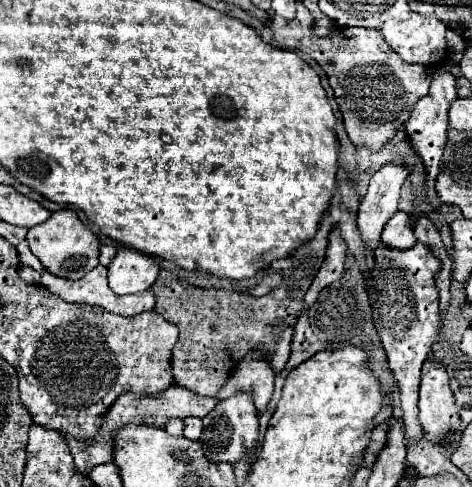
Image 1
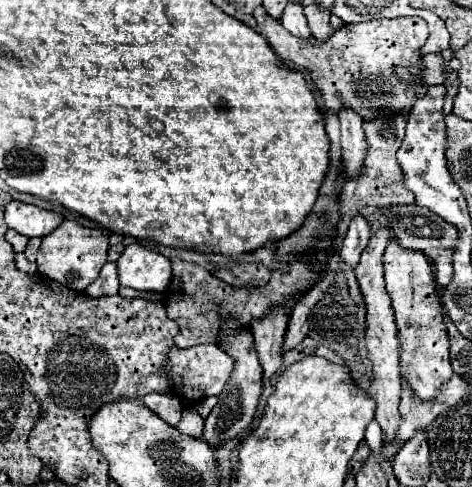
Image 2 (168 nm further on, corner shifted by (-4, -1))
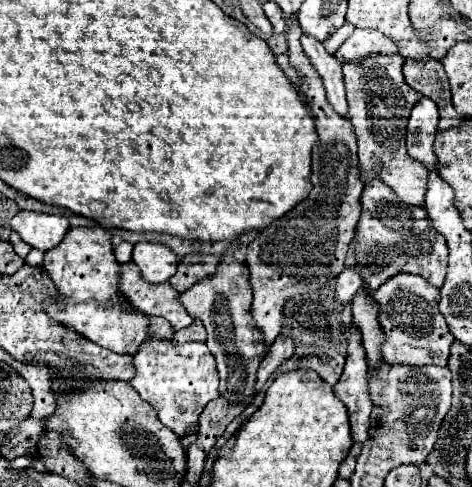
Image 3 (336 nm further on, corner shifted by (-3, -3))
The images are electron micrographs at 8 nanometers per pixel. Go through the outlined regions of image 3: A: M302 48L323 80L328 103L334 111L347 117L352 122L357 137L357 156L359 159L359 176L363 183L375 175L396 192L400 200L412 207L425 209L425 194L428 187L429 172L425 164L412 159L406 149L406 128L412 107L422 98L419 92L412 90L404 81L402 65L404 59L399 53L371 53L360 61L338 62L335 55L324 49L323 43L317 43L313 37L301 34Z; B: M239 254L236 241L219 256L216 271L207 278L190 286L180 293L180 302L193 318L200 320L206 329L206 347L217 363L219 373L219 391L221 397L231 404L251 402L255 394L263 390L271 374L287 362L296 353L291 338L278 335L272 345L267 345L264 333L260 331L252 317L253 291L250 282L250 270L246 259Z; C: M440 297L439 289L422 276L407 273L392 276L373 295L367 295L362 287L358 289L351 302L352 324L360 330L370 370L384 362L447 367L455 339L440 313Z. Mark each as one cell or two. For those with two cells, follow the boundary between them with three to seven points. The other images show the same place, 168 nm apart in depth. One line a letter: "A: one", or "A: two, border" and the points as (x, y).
A: two, border (342, 63), (341, 71), (344, 98), (347, 103), (347, 116)
B: two, border (269, 345), (256, 370), (253, 388), (255, 393)
C: two, border (372, 295), (384, 337), (379, 346), (380, 357), (384, 361)

